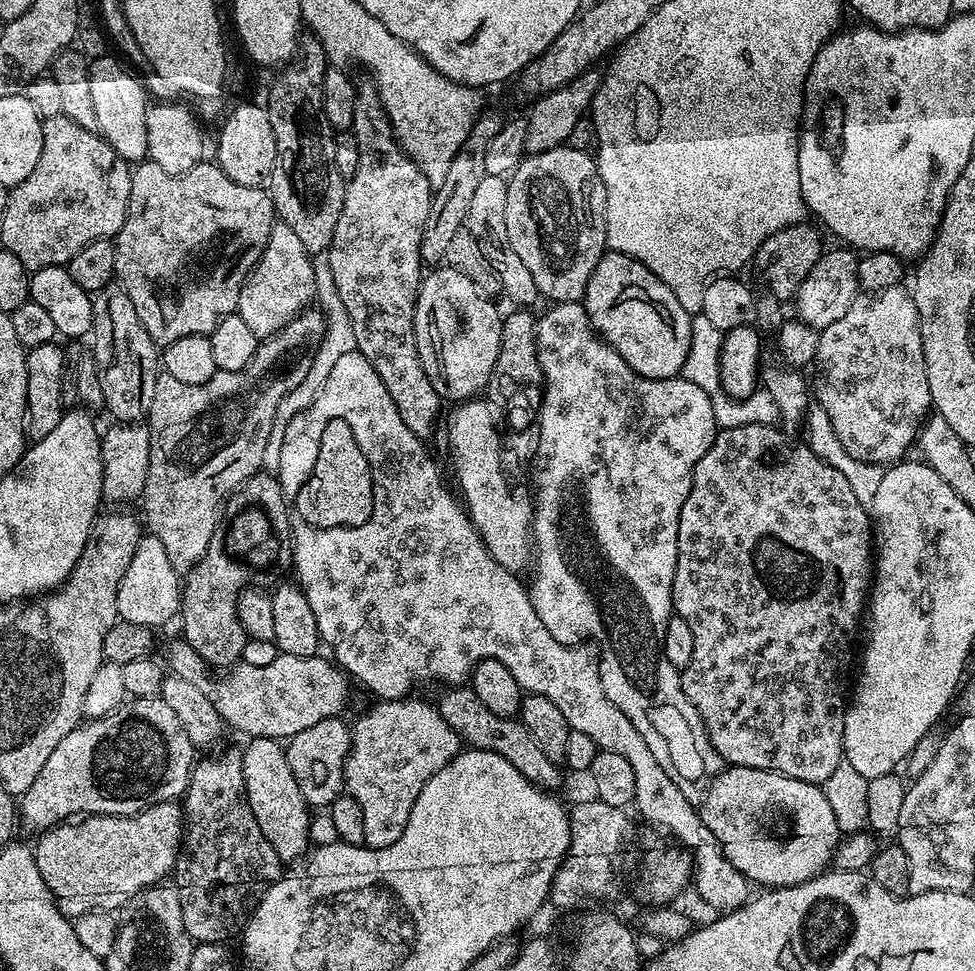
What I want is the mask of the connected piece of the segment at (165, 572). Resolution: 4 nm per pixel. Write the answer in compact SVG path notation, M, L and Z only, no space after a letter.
M141 535L138 550L118 586L117 617L131 624L155 629L156 624L177 619L181 599L182 580L170 562L170 554L166 554L166 546L162 546L162 542L158 542L154 535Z

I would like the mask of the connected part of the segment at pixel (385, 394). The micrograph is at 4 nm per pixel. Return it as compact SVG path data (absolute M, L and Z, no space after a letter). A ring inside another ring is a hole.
M351 352L350 354L342 354L342 358L338 358L338 363L334 365L334 370L330 370L330 378L326 378L326 382L322 382L322 386L318 390L318 394L305 412L299 412L296 417L288 421L288 425L284 428L284 437L282 438L282 450L280 451L280 464L288 464L288 460L292 460L292 452L294 452L294 436L296 432L304 426L304 420L308 420L308 430L314 432L322 430L324 422L328 422L330 418L344 418L348 420L348 432L358 448L358 444L362 446L362 450L368 454L364 456L366 460L376 460L376 462L368 462L370 468L378 470L378 476L392 476L392 482L370 482L370 510L368 510L368 518L362 520L364 526L356 528L356 530L334 530L328 534L330 542L328 546L300 546L300 552L292 552L292 562L294 565L295 579L306 594L306 602L310 602L310 610L314 610L314 622L318 622L318 630L320 631L320 639L325 645L332 647L331 655L334 657L335 663L353 681L356 680L360 684L365 684L370 691L380 700L403 700L409 695L408 692L415 684L432 684L437 680L438 683L444 684L440 686L460 686L471 677L472 671L478 666L478 662L482 662L486 658L494 658L498 662L502 662L502 666L506 666L506 670L510 670L510 674L514 674L514 678L518 678L521 689L525 693L533 696L541 696L542 698L550 698L550 702L554 702L554 706L558 706L558 710L562 710L562 718L566 718L569 729L573 732L581 732L587 734L597 749L605 752L613 752L614 754L622 754L622 758L626 758L626 762L630 762L631 769L634 770L634 808L637 808L650 823L656 828L665 828L670 835L673 836L677 845L683 846L692 854L692 866L694 869L694 888L696 884L696 892L709 904L712 908L717 908L717 913L733 912L736 908L741 908L743 904L748 903L750 899L750 882L744 877L732 863L725 858L722 850L718 846L718 842L714 838L714 834L710 834L710 830L706 830L706 822L702 822L697 805L688 801L688 796L681 785L676 784L670 778L670 774L666 774L666 770L662 770L662 766L658 766L658 762L651 752L650 746L646 746L646 741L642 738L642 734L638 734L638 730L634 730L634 722L630 722L630 718L626 718L626 714L622 714L622 710L618 710L618 706L614 706L614 702L610 702L606 698L606 690L602 690L602 678L600 677L600 650L595 643L585 642L582 644L563 644L558 642L558 638L554 638L554 634L550 634L550 630L546 630L546 626L542 626L542 618L538 618L538 610L534 610L532 605L532 597L529 589L520 585L520 578L513 572L503 568L498 562L494 562L492 555L488 553L488 548L482 542L482 538L476 533L476 528L472 525L467 511L462 507L461 501L455 495L448 493L446 485L440 481L440 472L436 469L434 461L428 457L425 441L419 440L412 431L406 426L406 422L402 422L402 418L398 414L398 406L394 406L394 398L390 398L390 390L386 390L386 386L382 382L382 378L378 378L378 370L374 370L374 366L370 366L370 362L366 362L366 358L360 352Z

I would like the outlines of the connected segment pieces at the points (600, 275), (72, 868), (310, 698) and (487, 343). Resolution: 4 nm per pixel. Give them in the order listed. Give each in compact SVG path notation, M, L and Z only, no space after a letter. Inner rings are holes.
M611 250L605 251L604 259L598 262L594 270L596 284L600 284L600 292L604 292L604 300L596 300L596 312L588 316L604 316L604 320L600 320L600 326L596 330L600 339L605 340L640 376L651 380L668 380L672 376L681 375L692 345L693 317L688 316L689 309L686 305L678 302L678 298L674 298L670 286L666 286L653 273L648 276L648 296L644 296L644 304L640 304L640 292L636 292L636 300L628 300L628 268L632 268L632 264L628 264L628 256ZM608 264L612 264L616 272L608 272ZM612 276L616 276L616 284L612 284ZM620 276L624 276L624 292L620 292ZM640 308L644 308L644 320L640 320Z
M167 800L133 816L89 816L49 828L35 841L38 874L56 900L63 916L75 918L87 912L123 909L142 890L161 883L173 871L180 855L185 826L184 810L177 801Z
M176 638L168 644L166 668L171 675L198 686L206 698L219 707L220 717L229 729L237 728L248 738L265 736L267 740L284 742L317 722L340 716L348 704L349 677L331 659L322 657L317 654L298 658L282 652L267 666L237 662L221 675L224 676L221 680L215 680L213 669L194 646Z
M447 266L423 277L416 295L414 330L422 366L436 393L445 401L463 402L479 397L487 389L502 338L502 312L491 304L466 274Z

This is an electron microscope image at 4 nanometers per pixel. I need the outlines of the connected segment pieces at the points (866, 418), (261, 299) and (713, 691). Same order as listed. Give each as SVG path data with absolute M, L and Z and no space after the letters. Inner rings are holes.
M897 286L857 294L850 302L850 310L842 314L830 326L819 329L818 350L814 361L816 377L811 377L810 388L815 403L830 418L838 442L850 454L867 464L881 466L899 461L908 447L918 440L920 425L924 423L932 408L930 382L926 382L926 362L922 354L922 334L918 310L907 287Z
M275 223L270 230L270 238L262 250L256 265L252 267L238 298L235 315L246 322L257 338L263 342L267 336L274 335L290 323L299 312L304 311L313 303L316 294L313 257L309 254L302 241L290 230L290 226Z
M770 424L720 428L710 450L702 454L702 462L698 462L692 471L690 492L686 494L686 502L682 502L678 518L678 562L672 587L675 615L680 616L694 633L694 654L680 672L680 681L686 698L690 698L690 706L694 706L702 718L708 741L725 765L765 768L823 786L844 760L844 713L846 697L850 692L848 667L854 664L852 639L856 636L856 627L859 624L861 627L874 575L874 525L869 509L858 502L845 476L818 458L807 443L791 444L779 430L779 427ZM720 604L729 604L732 612L724 612Z

